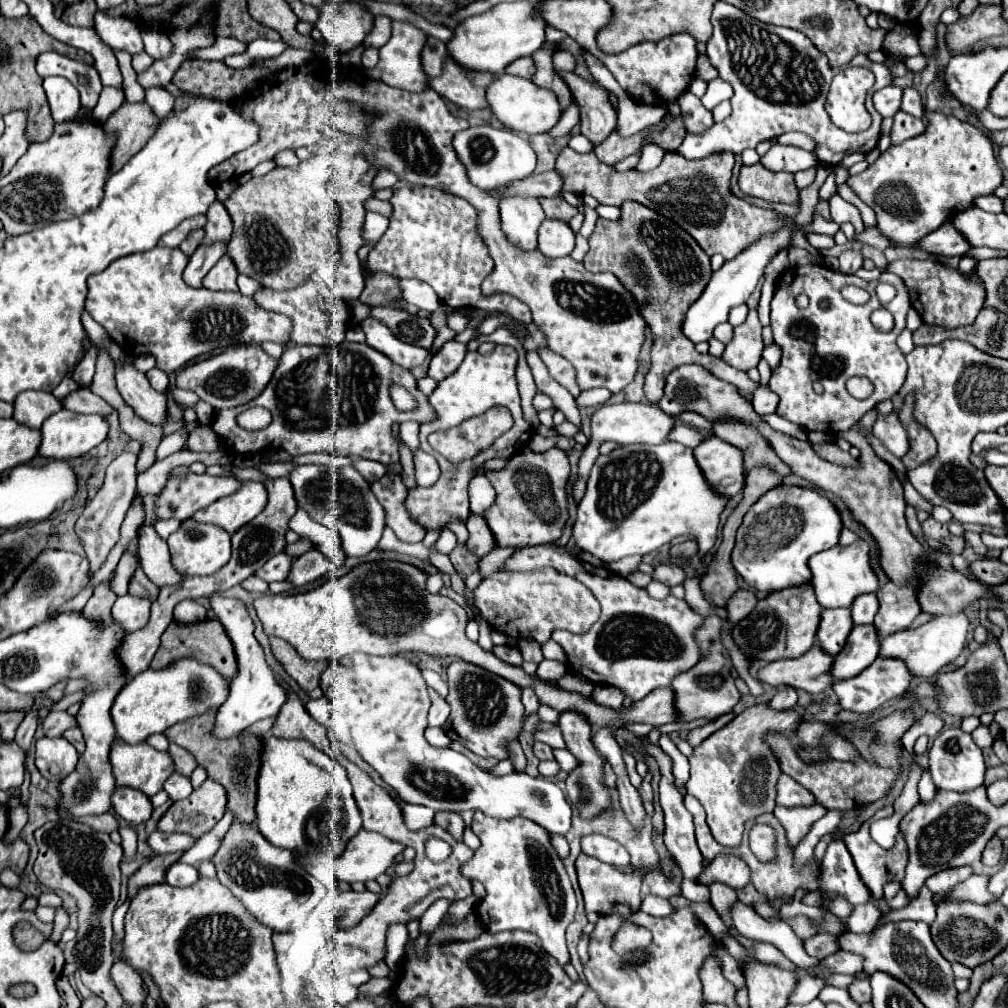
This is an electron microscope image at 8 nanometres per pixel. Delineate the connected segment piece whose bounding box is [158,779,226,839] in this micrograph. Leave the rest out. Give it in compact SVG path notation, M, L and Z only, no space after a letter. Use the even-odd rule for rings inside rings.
M206 779L190 797L176 801L160 819L158 829L168 833L192 833L200 839L210 831L226 811L224 787L212 779Z

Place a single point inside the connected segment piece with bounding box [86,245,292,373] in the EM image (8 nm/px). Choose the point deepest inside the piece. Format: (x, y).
(142, 302)

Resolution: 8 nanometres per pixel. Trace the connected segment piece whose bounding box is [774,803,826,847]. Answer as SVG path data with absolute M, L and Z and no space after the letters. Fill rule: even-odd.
M820 803L808 805L808 807L780 807L780 805L776 805L774 815L782 821L782 825L788 833L788 841L792 841L792 847L796 847L800 843L800 839L810 831L814 821L818 821L826 815L826 809Z

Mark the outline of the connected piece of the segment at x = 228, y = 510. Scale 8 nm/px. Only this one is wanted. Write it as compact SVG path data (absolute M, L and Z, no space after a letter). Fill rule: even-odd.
M242 481L242 487L236 493L222 497L212 505L200 509L198 513L194 513L194 519L220 525L228 529L228 533L236 533L242 525L260 515L266 503L268 503L268 491L264 483Z

